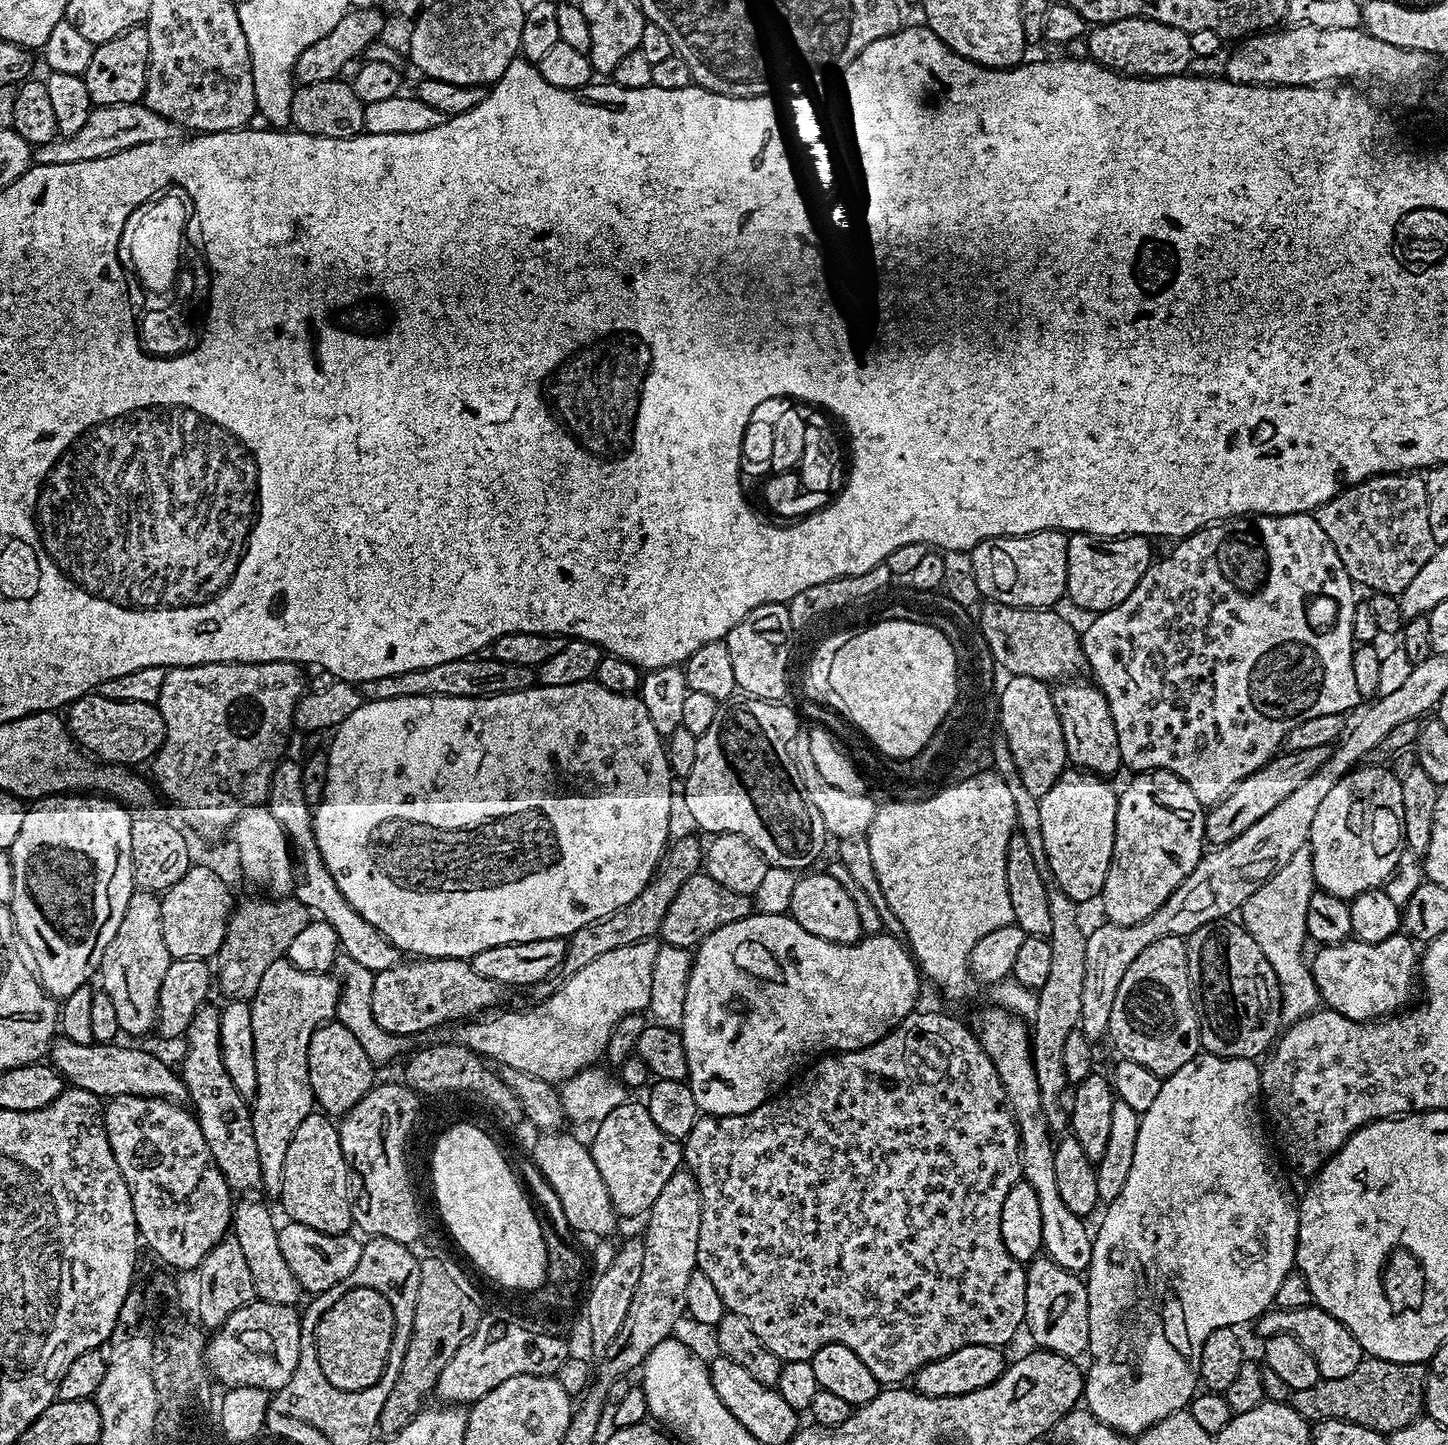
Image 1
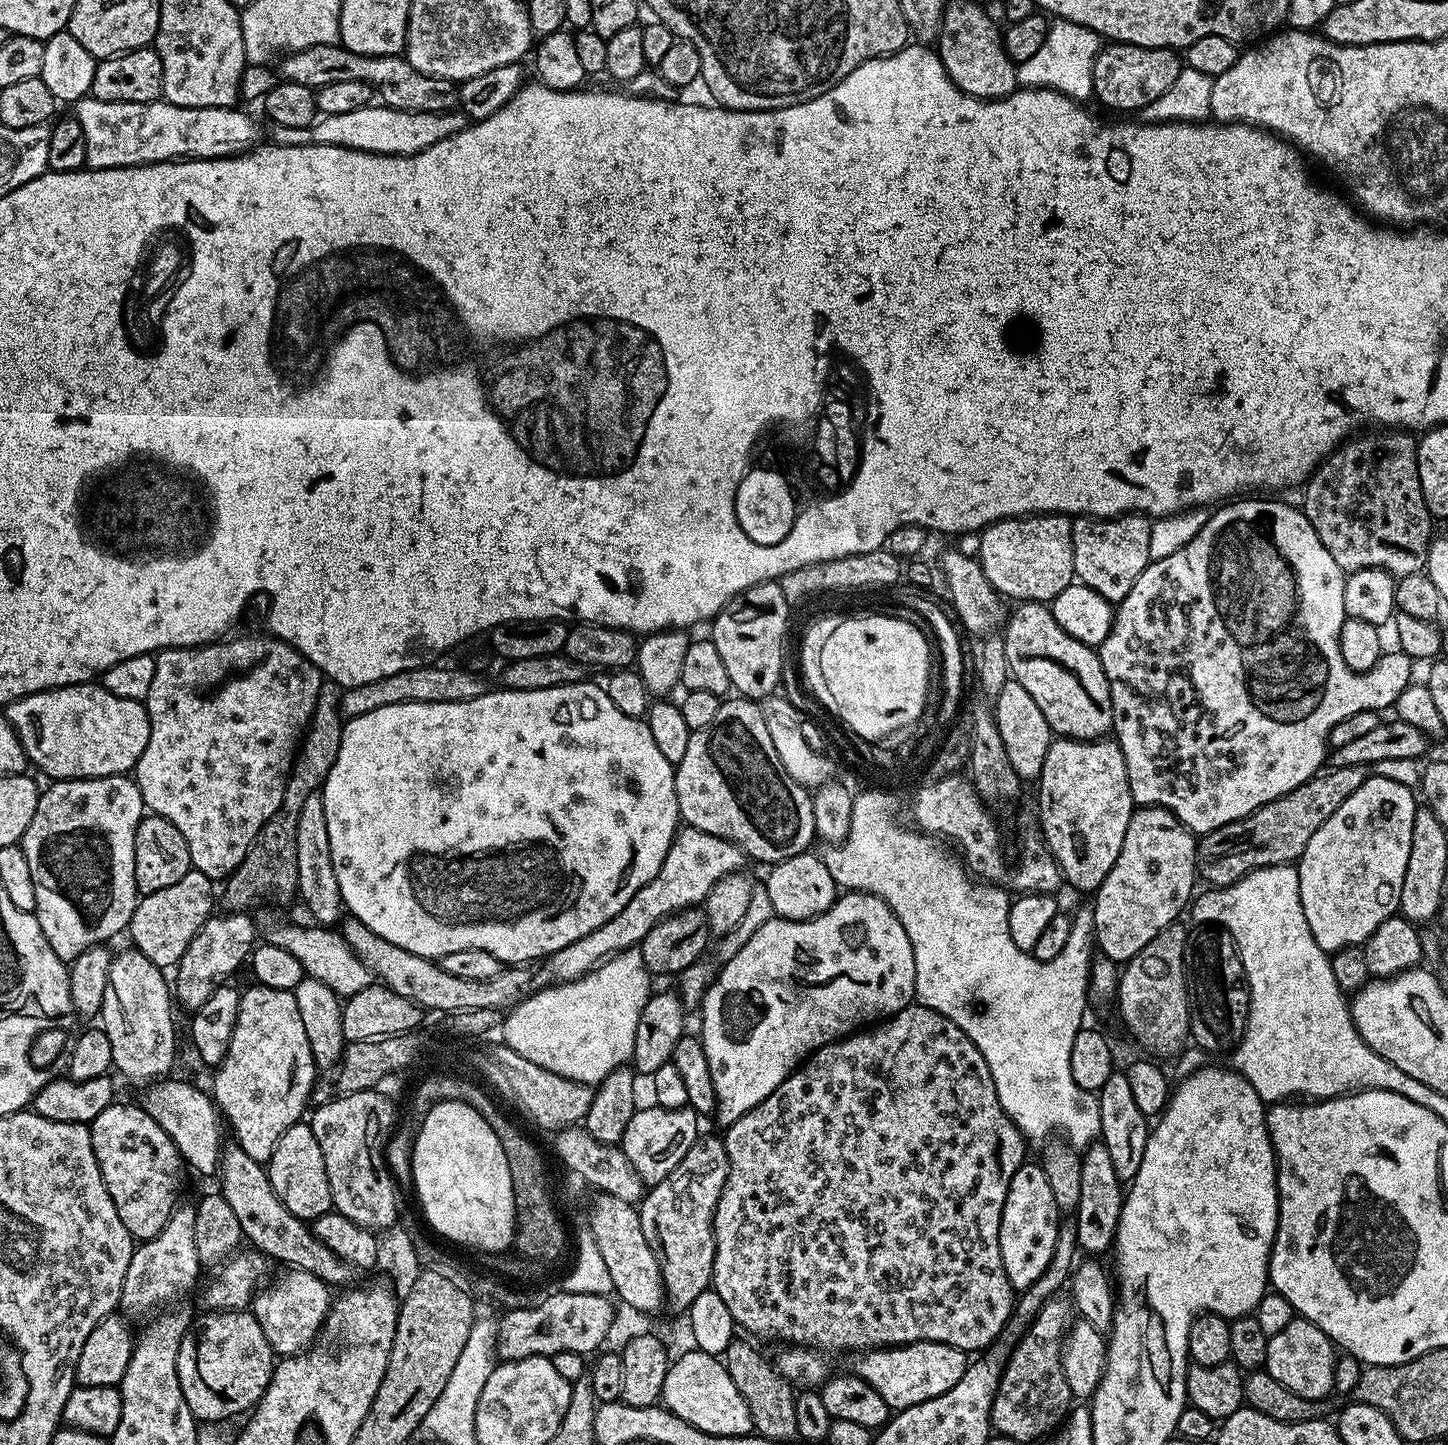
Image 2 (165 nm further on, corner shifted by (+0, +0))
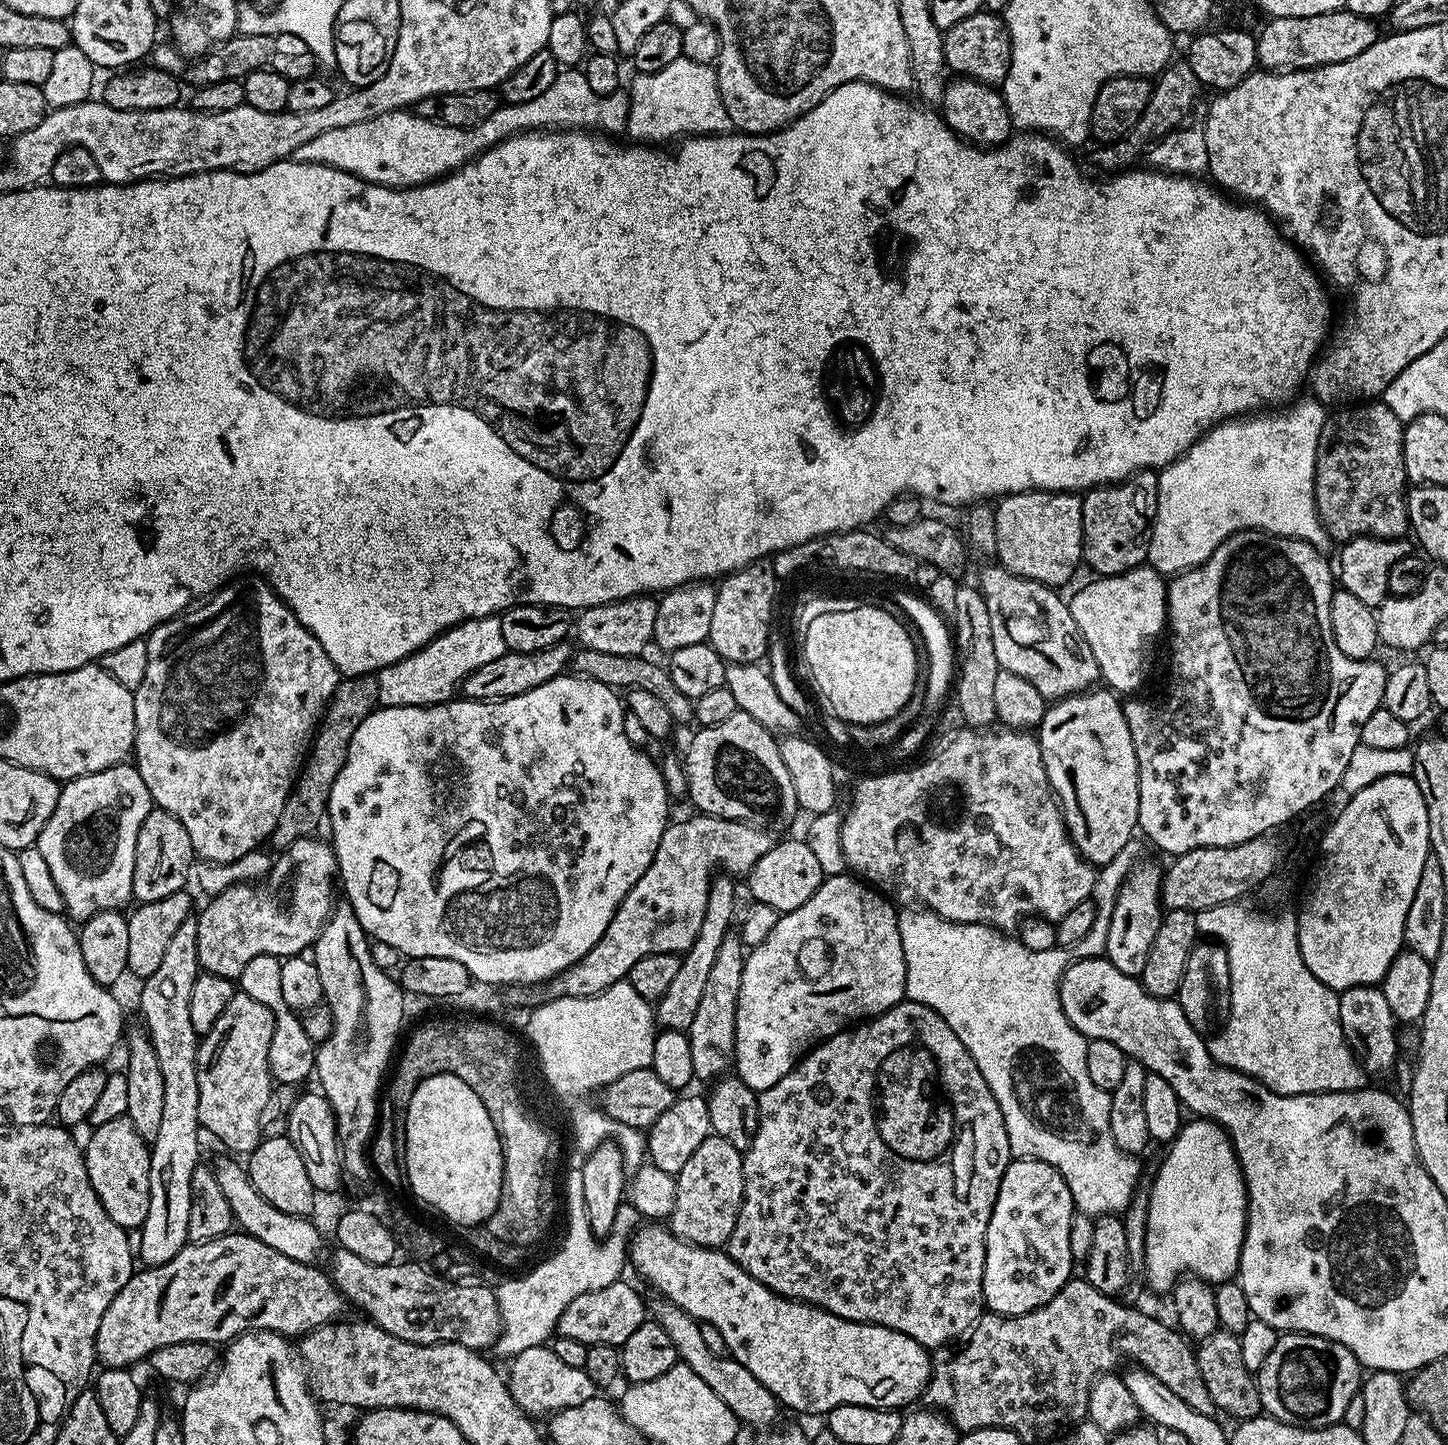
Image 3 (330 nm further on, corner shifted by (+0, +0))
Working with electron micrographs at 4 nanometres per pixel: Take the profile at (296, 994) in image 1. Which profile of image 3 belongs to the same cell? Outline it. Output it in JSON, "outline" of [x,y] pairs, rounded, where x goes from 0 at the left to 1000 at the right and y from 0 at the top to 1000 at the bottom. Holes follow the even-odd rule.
{"outline":[[[166,685],[159,691],[151,707],[137,718],[135,740],[138,779],[143,785],[144,783],[150,786],[160,797],[158,798],[173,799],[180,792],[180,772],[184,763],[186,763],[189,752],[184,732],[189,710],[190,702],[187,699]]]}

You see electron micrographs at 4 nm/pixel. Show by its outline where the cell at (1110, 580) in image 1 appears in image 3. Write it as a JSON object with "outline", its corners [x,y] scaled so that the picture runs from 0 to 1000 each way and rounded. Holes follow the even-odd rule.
{"outline":[[[788,325],[772,335],[752,338],[747,343],[747,367],[749,367],[749,391],[755,393],[758,399],[771,399],[788,392],[792,388],[796,372],[796,362],[798,361],[798,326]]]}

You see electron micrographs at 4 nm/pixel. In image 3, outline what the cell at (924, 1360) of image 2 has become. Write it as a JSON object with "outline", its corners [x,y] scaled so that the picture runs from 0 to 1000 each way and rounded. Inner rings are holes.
{"outline":[[[448,846],[439,850],[436,854],[433,871],[435,873],[436,877],[439,877],[439,880],[443,885],[448,886],[456,893],[455,896],[458,899],[470,905],[474,910],[478,911],[483,916],[492,916],[496,920],[496,923],[499,923],[499,926],[501,929],[503,938],[510,944],[514,944],[515,948],[518,948],[518,951],[521,951],[521,954],[523,954],[523,956],[526,956],[526,959],[529,959],[529,962],[532,962],[532,965],[535,965],[542,975],[548,974],[550,977],[571,979],[579,973],[589,972],[590,973],[622,976],[624,975],[624,972],[627,972],[629,969],[635,970],[637,967],[638,960],[641,958],[641,955],[644,953],[644,939],[642,934],[631,929],[631,926],[628,926],[620,920],[615,920],[606,916],[593,916],[589,913],[582,913],[581,911],[573,909],[569,905],[564,905],[563,902],[557,902],[555,900],[545,900],[543,897],[539,897],[535,893],[526,890],[526,887],[523,887],[523,884],[515,882],[515,879],[512,879],[512,876],[510,876],[503,870],[502,866],[497,864],[482,864],[480,861],[475,861],[472,858],[469,858],[463,850],[458,846]]]}

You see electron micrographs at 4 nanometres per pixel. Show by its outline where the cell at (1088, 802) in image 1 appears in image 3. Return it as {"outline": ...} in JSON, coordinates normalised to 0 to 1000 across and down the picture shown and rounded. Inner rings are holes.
{"outline":[[[762,475],[724,487],[717,502],[717,511],[722,538],[729,549],[732,561],[735,563],[738,581],[752,598],[762,599],[772,591],[772,588],[775,588],[775,585],[778,585],[779,581],[782,581],[786,573],[786,527],[780,511],[780,502],[778,502],[776,487],[771,480]]]}

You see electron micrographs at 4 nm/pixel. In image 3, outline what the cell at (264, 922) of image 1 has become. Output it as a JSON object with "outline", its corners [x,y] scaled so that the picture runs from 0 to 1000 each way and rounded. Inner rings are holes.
{"outline":[[[259,467],[242,468],[235,470],[232,474],[215,510],[215,516],[213,518],[207,536],[202,543],[202,549],[198,552],[198,558],[195,558],[195,563],[192,563],[192,569],[186,579],[186,584],[189,584],[191,588],[195,588],[206,581],[213,581],[218,576],[215,575],[222,570],[227,561],[227,553],[231,544],[231,538],[233,538],[239,527],[244,505],[247,505],[249,500],[258,492],[260,487],[261,472]]]}

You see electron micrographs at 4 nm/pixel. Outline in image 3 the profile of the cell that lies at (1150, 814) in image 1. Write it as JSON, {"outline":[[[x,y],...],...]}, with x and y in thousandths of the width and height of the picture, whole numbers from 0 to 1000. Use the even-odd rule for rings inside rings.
{"outline":[[[785,597],[779,604],[772,616],[772,621],[769,624],[769,631],[767,635],[767,646],[764,649],[762,662],[775,674],[787,677],[789,671],[791,671],[791,662],[797,649],[800,646],[800,641],[802,636],[801,624],[802,599]]]}

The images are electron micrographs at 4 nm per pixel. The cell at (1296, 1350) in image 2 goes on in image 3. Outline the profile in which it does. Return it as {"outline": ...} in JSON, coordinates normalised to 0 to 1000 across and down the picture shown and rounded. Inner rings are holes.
{"outline":[[[890,922],[885,924],[881,928],[880,934],[877,934],[877,940],[874,940],[874,943],[872,943],[869,949],[867,950],[867,961],[870,963],[870,974],[875,979],[878,980],[881,983],[885,983],[889,985],[893,985],[897,988],[918,988],[920,985],[926,985],[930,979],[930,973],[932,973],[932,967],[935,967],[935,965],[940,963],[941,961],[941,945],[935,940],[934,935],[930,931],[927,931],[921,927],[916,927],[912,925],[906,925],[904,922]]]}

